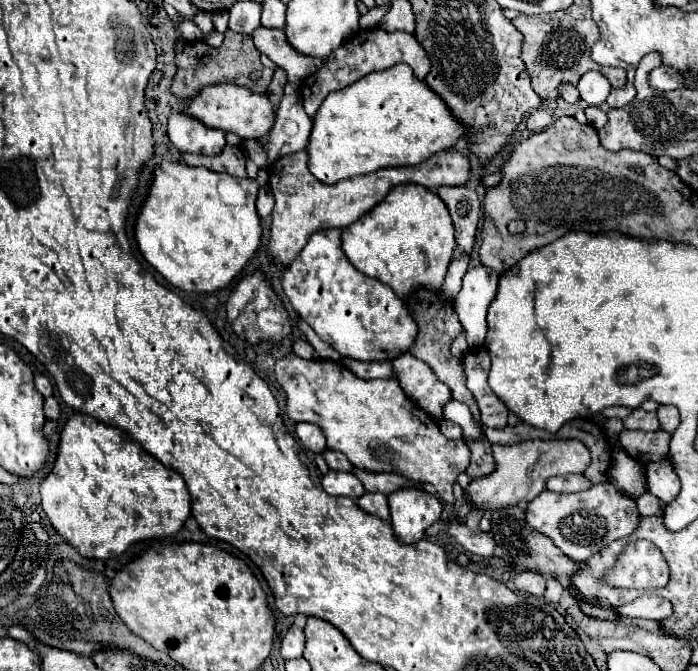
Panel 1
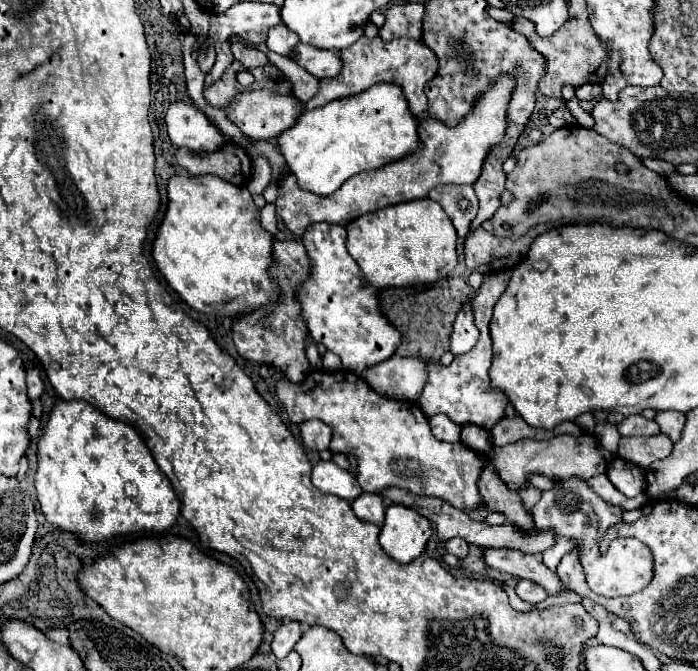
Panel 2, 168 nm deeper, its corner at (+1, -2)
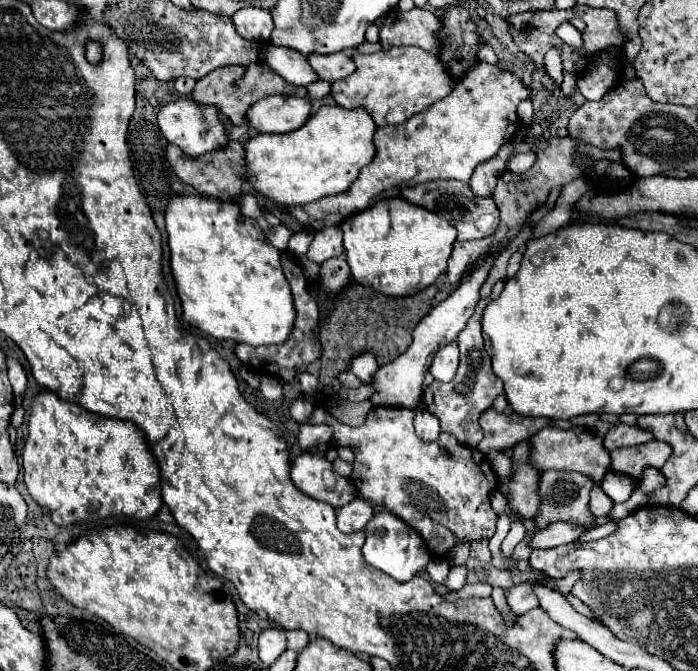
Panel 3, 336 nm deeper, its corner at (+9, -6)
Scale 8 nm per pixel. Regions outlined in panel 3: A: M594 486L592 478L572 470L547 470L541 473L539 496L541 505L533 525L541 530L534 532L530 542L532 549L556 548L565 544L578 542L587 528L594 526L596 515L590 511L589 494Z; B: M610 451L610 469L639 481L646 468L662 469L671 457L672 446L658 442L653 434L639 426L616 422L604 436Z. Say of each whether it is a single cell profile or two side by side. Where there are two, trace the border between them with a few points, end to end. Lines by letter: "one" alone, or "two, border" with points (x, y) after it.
A: two, border (587, 527), (575, 522), (554, 521), (541, 529)
B: two, border (653, 439), (638, 445), (616, 447), (610, 451)

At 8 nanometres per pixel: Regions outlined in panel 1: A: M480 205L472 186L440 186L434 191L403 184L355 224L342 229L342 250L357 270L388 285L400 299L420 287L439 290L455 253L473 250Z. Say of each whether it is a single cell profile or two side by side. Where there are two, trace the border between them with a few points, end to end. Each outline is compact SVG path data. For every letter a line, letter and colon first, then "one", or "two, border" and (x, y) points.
A: two, border (436, 191), (436, 194), (447, 207), (448, 215), (454, 228), (456, 251)

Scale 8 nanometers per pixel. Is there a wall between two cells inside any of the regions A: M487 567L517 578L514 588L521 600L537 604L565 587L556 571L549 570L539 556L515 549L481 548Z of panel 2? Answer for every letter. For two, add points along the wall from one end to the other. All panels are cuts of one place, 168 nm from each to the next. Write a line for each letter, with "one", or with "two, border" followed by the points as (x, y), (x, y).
A: two, border (517, 579), (520, 577), (530, 579), (539, 584), (548, 594)

